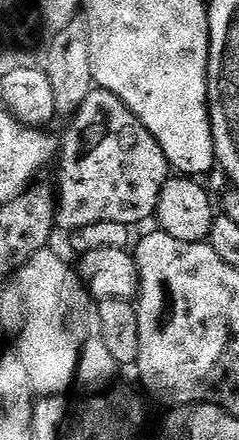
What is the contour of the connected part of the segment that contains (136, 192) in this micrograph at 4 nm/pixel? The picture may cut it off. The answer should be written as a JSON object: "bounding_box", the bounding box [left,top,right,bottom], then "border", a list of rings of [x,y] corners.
{"bounding_box":[60,90,171,230],"border":[[[94,90],[80,112],[76,113],[76,120],[85,139],[85,152],[65,152],[61,156],[60,227],[76,230],[83,226],[95,226],[95,222],[123,222],[136,226],[144,220],[152,221],[157,215],[159,198],[171,179],[169,159],[165,157],[159,142],[147,131],[143,122],[127,110],[125,103],[110,92]]]}

